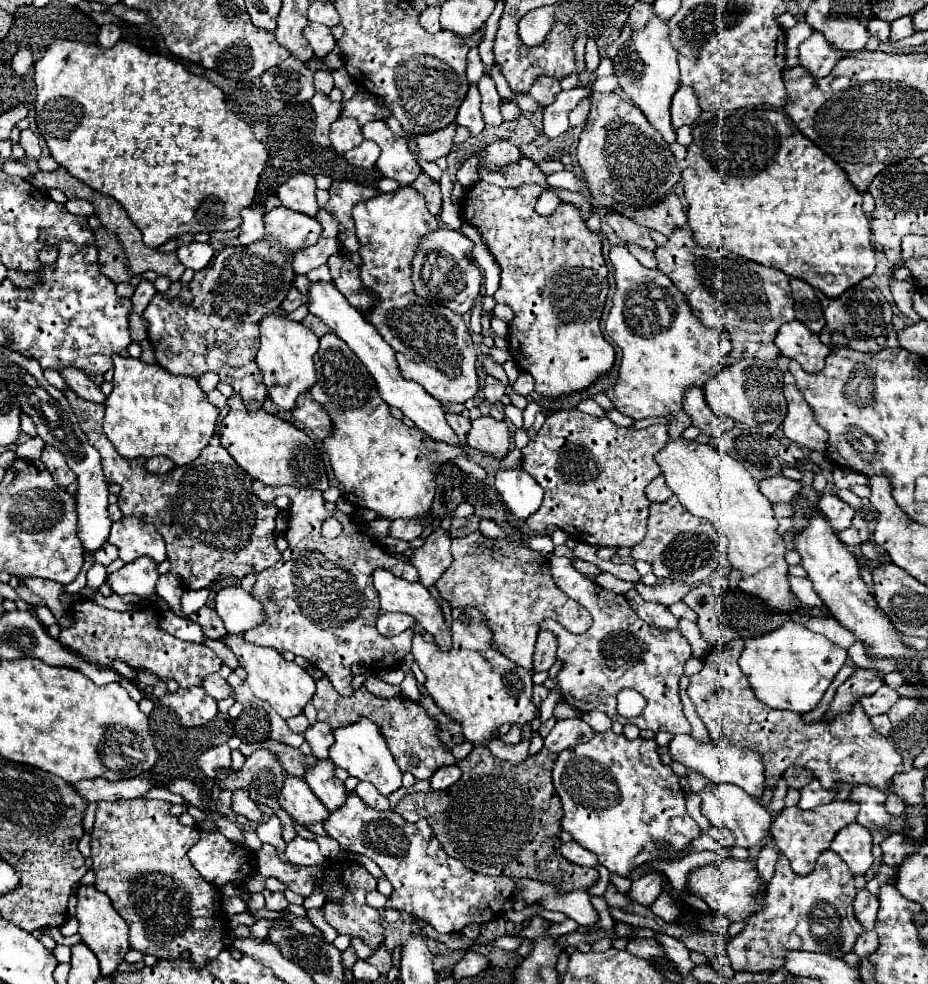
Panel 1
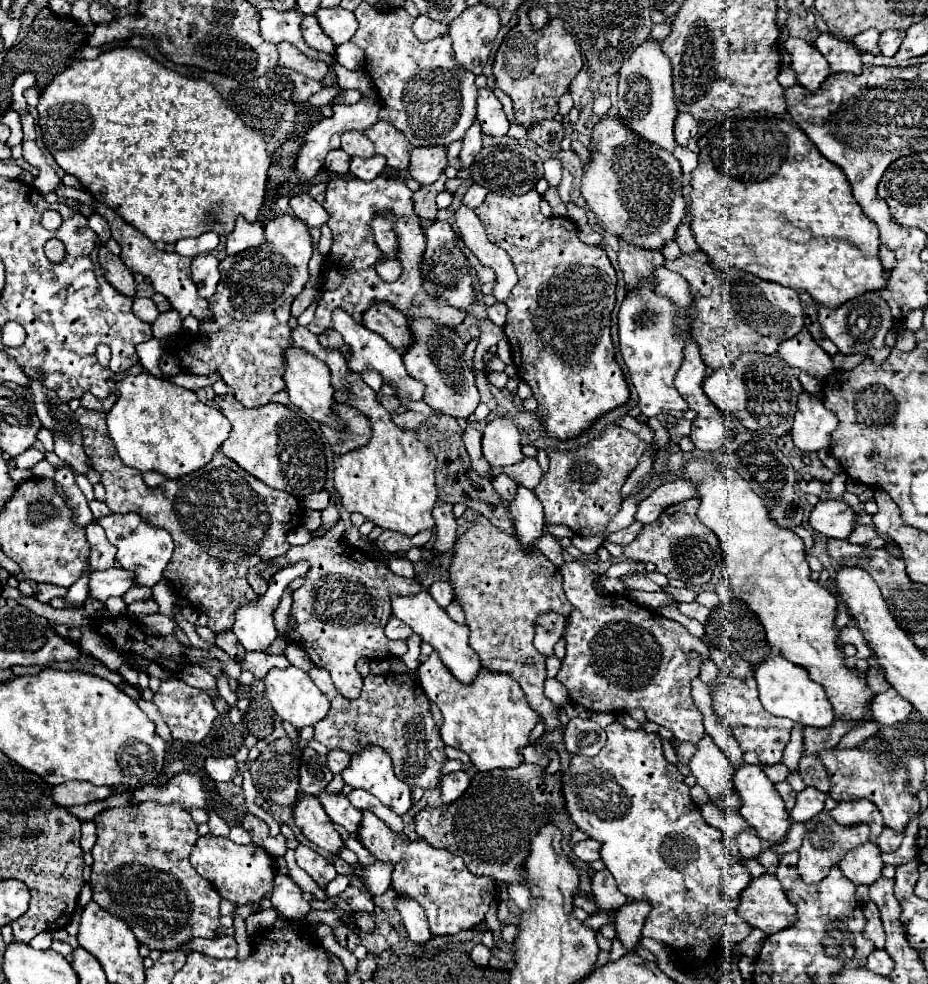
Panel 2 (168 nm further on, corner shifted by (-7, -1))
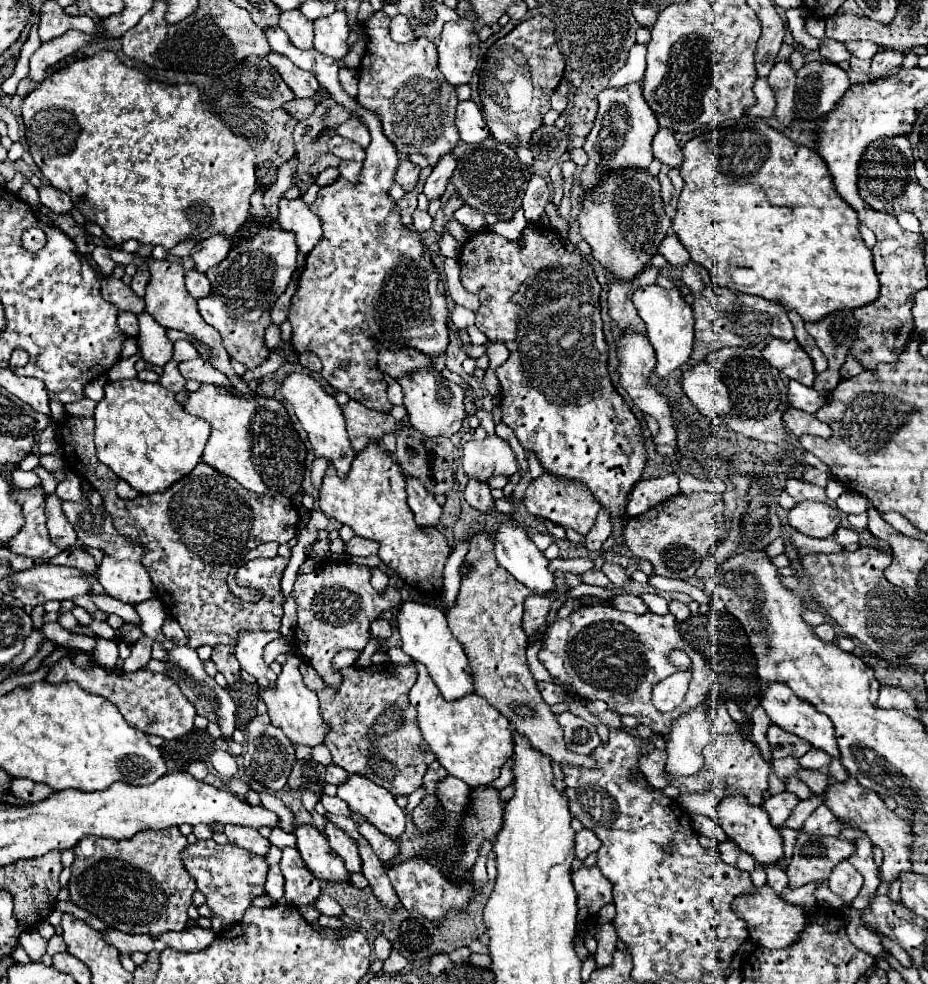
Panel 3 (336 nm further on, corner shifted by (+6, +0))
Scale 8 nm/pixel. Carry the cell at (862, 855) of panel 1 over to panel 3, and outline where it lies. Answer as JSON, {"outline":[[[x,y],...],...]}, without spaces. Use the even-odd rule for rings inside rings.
{"outline":[[[841,860],[829,876],[829,888],[835,894],[839,894],[847,904],[853,902],[861,886],[863,886],[863,876],[849,864],[849,860]]]}

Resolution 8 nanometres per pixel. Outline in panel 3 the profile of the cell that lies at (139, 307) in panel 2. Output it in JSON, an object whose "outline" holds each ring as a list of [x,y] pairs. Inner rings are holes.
{"outline":[[[119,312],[119,328],[127,334],[127,336],[137,336],[139,334],[139,324],[137,324],[137,316],[131,312]]]}

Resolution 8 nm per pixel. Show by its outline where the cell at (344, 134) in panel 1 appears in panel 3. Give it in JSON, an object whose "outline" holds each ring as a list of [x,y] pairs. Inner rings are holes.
{"outline":[[[335,134],[329,140],[329,148],[341,160],[357,160],[357,162],[363,162],[363,158],[365,158],[365,150],[359,144],[355,144],[349,138],[343,138],[339,134]]]}

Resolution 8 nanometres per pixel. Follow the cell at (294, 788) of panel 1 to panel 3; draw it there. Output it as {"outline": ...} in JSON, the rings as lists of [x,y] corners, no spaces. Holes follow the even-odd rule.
{"outline":[[[299,824],[295,828],[297,850],[301,852],[303,862],[311,872],[321,880],[349,880],[349,872],[343,866],[343,860],[331,850],[325,834],[321,834],[311,824]]]}

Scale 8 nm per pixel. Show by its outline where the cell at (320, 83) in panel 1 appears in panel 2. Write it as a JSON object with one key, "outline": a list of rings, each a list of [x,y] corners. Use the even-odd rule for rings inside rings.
{"outline":[[[322,87],[318,93],[314,93],[308,101],[314,105],[314,107],[324,107],[324,105],[328,105],[330,103],[330,99],[332,99],[332,95],[336,95],[336,87]]]}

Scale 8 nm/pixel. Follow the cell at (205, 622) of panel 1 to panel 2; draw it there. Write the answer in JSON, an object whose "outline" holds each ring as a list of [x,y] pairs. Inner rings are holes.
{"outline":[[[224,631],[224,633],[218,633],[216,635],[216,647],[220,647],[222,651],[226,651],[234,661],[242,661],[244,659],[244,647],[240,647],[236,635],[232,631]]]}

